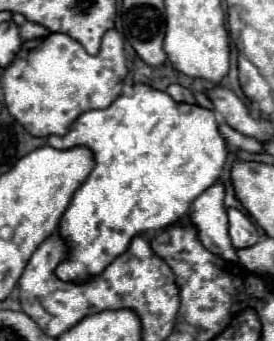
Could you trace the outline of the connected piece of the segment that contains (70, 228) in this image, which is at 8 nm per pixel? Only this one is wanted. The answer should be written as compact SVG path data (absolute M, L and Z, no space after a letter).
M134 84L132 94L120 94L108 108L84 112L66 136L48 136L46 140L54 148L74 148L82 144L92 148L96 158L94 170L76 190L60 222L60 236L70 246L70 254L56 268L58 278L66 282L82 282L92 274L100 274L128 248L134 236L166 228L180 216L188 214L192 200L202 194L202 190L210 188L224 168L228 142L218 132L218 126L220 124L212 110L198 104L176 102L170 94L146 84Z

